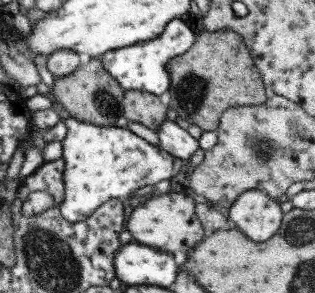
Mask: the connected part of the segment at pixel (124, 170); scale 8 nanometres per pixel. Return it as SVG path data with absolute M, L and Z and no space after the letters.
M72 116L61 122L66 126L66 134L62 139L65 172L64 199L60 211L69 222L88 219L98 206L108 200L131 197L139 188L171 180L183 165L183 160L150 144L128 128L97 126Z

